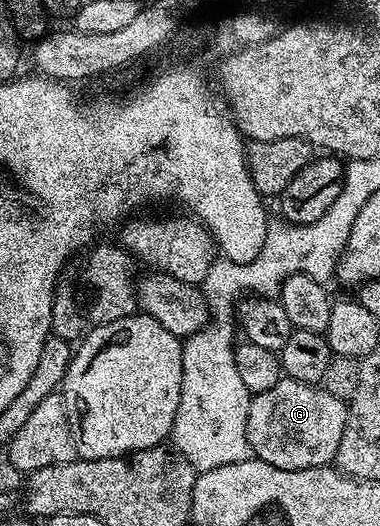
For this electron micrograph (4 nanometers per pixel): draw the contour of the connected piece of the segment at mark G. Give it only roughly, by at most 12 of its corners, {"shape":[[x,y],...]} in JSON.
{"shape":[[283,379],[251,396],[248,443],[284,471],[330,465],[347,402]]}

